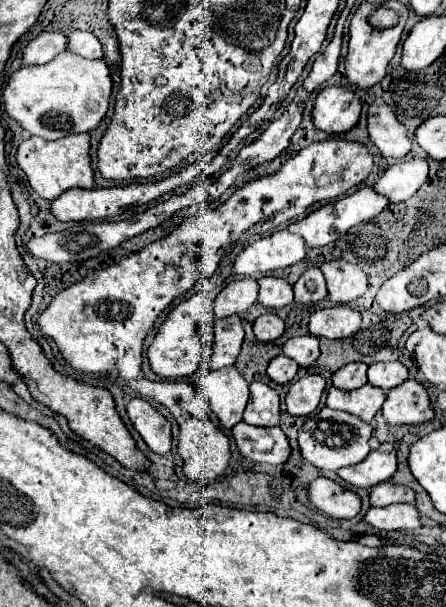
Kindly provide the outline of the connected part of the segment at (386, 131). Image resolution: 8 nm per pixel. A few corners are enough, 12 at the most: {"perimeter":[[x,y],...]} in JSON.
{"perimeter":[[385,104],[367,110],[369,140],[383,158],[403,158],[411,140]]}

